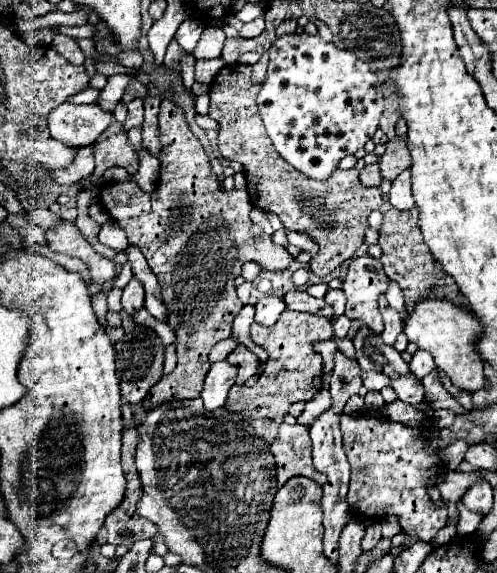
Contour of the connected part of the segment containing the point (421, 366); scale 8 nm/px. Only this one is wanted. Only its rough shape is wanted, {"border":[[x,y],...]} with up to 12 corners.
{"border":[[416,351],[410,369],[416,377],[430,375],[436,363],[430,353]]}

